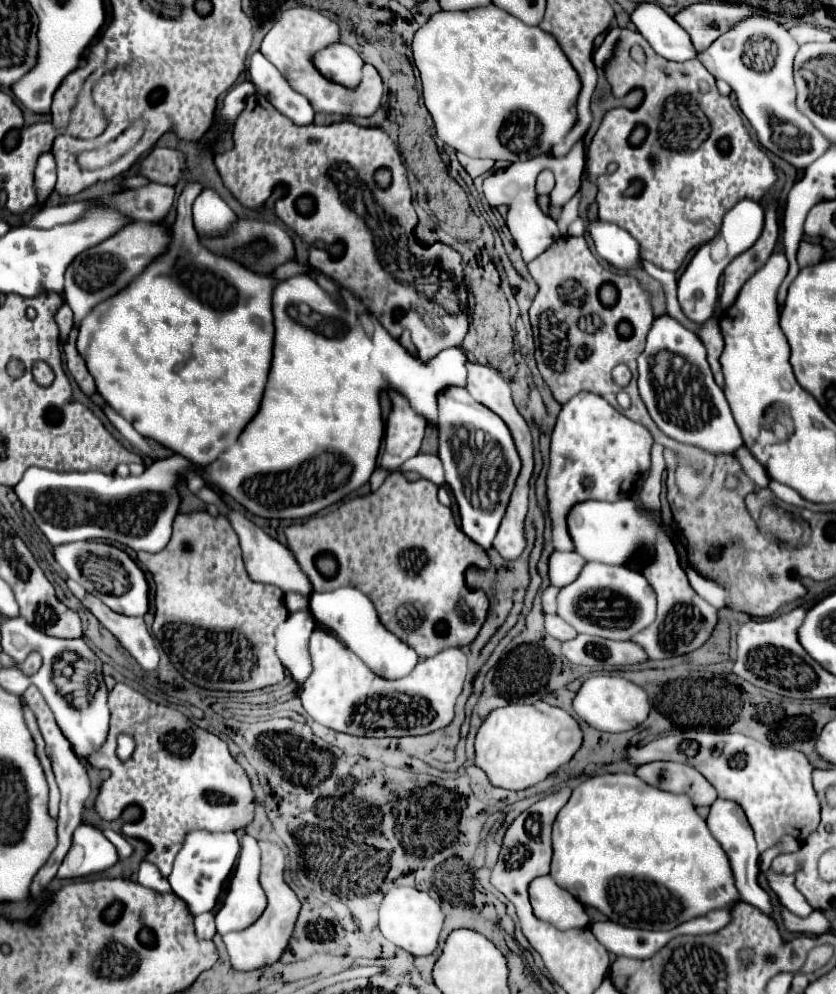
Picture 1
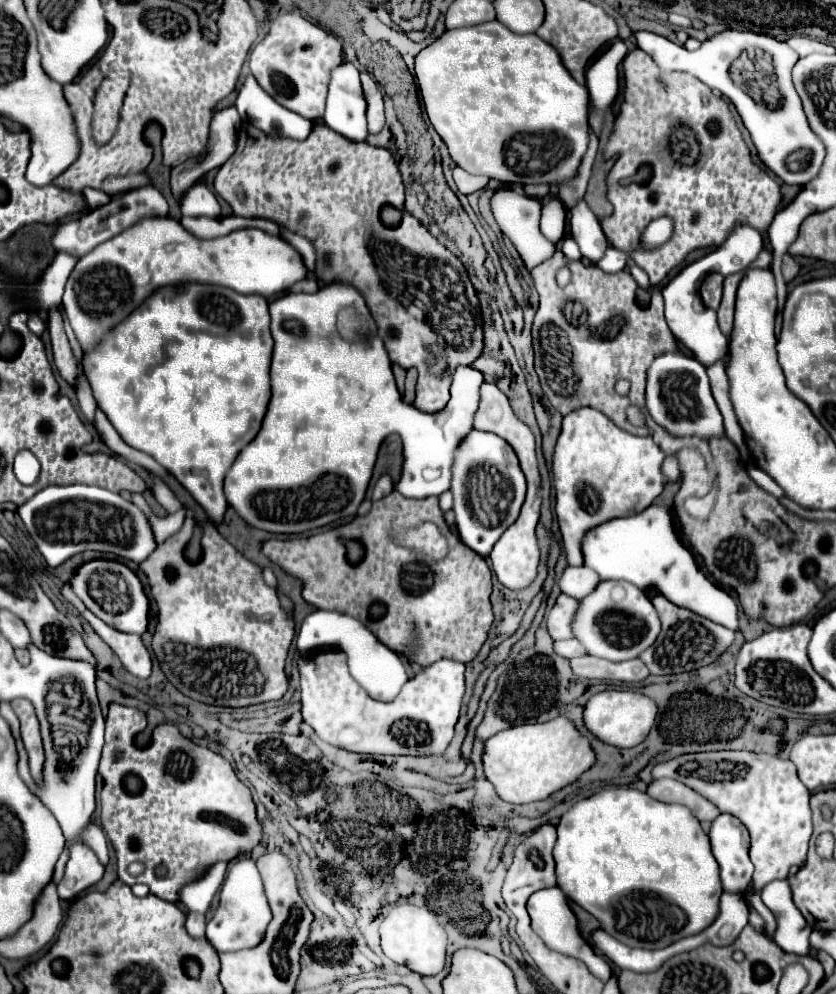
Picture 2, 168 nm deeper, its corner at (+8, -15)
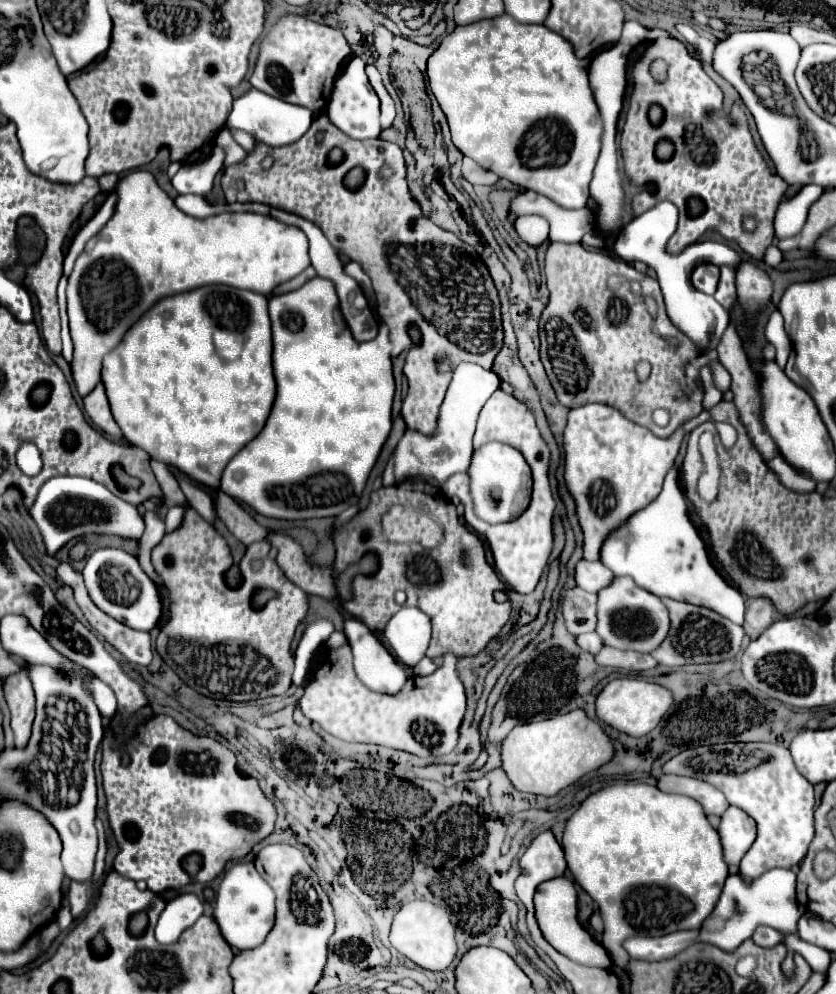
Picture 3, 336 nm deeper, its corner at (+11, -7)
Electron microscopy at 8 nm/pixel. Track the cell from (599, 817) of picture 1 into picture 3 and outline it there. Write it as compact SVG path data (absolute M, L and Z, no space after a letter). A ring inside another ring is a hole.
M611 784L611 786L605 786L597 792L593 792L591 796L587 796L581 806L573 812L573 816L565 822L565 830L563 830L563 852L565 852L565 862L567 862L567 868L571 870L575 882L595 900L599 912L601 912L601 918L603 918L603 924L605 924L605 932L603 932L603 946L605 950L611 954L613 962L625 970L627 962L629 962L629 956L627 952L623 950L623 940L631 938L631 936L665 936L665 934L671 934L671 932L677 932L677 930L691 930L691 928L701 928L703 920L713 912L717 900L719 900L719 894L723 890L723 882L727 878L727 864L723 862L723 848L721 848L721 842L719 842L719 834L717 830L707 822L705 814L703 814L703 808L687 798L687 796L679 796L679 794L665 794L661 792L657 786L649 786L649 784Z

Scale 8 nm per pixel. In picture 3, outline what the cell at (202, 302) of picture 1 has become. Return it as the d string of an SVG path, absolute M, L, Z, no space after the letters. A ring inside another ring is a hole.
M201 286L201 288L189 290L189 292L175 294L171 298L165 296L157 304L153 304L129 328L129 332L123 336L119 346L113 348L103 358L101 380L103 380L103 386L107 388L107 398L109 398L115 422L119 424L127 442L145 450L151 458L179 468L181 472L185 472L195 482L219 490L221 474L223 474L227 462L249 440L253 440L261 432L261 428L265 426L265 420L269 416L273 398L275 398L275 378L273 378L273 370L271 370L271 324L269 324L269 314L267 314L267 296L257 294L257 292L249 292L249 290L237 290L237 288L231 288L231 286Z

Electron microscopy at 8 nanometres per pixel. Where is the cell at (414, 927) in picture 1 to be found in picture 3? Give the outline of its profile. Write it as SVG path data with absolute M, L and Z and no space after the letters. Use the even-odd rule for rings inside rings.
M413 900L401 906L401 910L393 918L389 942L399 954L409 958L417 966L433 970L433 972L445 970L453 962L455 952L457 952L455 926L451 924L447 910L427 900Z

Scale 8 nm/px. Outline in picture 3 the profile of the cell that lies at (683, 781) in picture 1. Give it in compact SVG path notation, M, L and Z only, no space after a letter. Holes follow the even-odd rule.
M661 776L657 780L657 786L663 790L663 792L673 792L673 794L683 794L683 796L689 796L693 800L697 800L705 814L715 814L715 816L721 816L729 802L725 800L725 796L711 784L703 782L703 780L695 780L695 778L685 778L685 776Z

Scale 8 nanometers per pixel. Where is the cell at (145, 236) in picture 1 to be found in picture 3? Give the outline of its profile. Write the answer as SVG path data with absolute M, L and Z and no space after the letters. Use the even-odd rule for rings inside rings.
M147 170L127 174L117 184L115 192L119 194L115 216L107 222L103 232L87 242L87 248L77 258L67 284L67 314L75 346L71 370L81 396L87 396L99 384L103 356L119 344L129 326L135 324L139 316L159 298L209 284L225 284L269 296L273 288L295 278L309 266L307 236L299 228L283 224L271 216L239 212L195 220L173 204L173 200L157 186L153 174Z

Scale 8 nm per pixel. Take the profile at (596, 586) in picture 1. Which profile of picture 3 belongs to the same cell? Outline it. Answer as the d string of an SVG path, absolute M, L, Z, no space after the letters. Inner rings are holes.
M617 576L607 588L597 594L597 628L595 632L601 636L605 646L613 646L619 650L635 650L635 652L651 652L655 650L669 632L669 616L663 602L639 588L631 578Z

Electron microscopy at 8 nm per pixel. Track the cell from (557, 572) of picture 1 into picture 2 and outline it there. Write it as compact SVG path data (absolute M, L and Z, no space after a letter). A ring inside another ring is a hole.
M567 566L560 578L560 590L572 598L584 598L598 586L600 576L588 566Z

